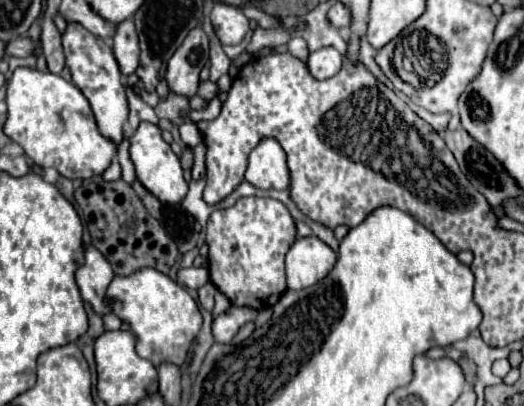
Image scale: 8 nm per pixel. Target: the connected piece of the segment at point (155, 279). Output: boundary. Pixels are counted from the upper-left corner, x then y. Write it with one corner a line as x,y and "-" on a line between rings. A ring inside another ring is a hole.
143,268
143,272
135,272
135,276
115,276
107,296
113,300
113,314
129,324
131,332
137,336
135,348
139,356
153,362
153,366
169,362
181,368
185,364
191,342
203,320
195,300
183,286
179,286
167,274
155,272
155,268

